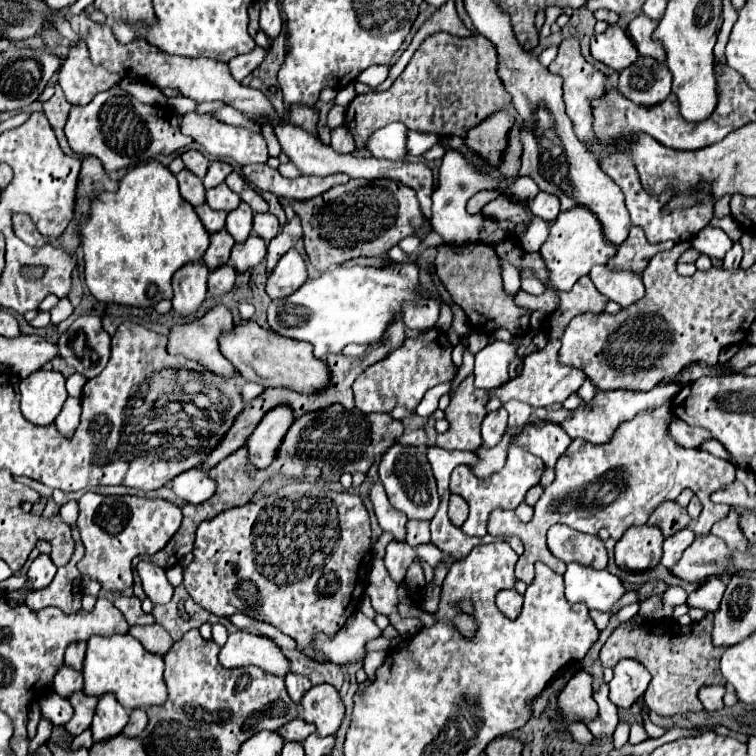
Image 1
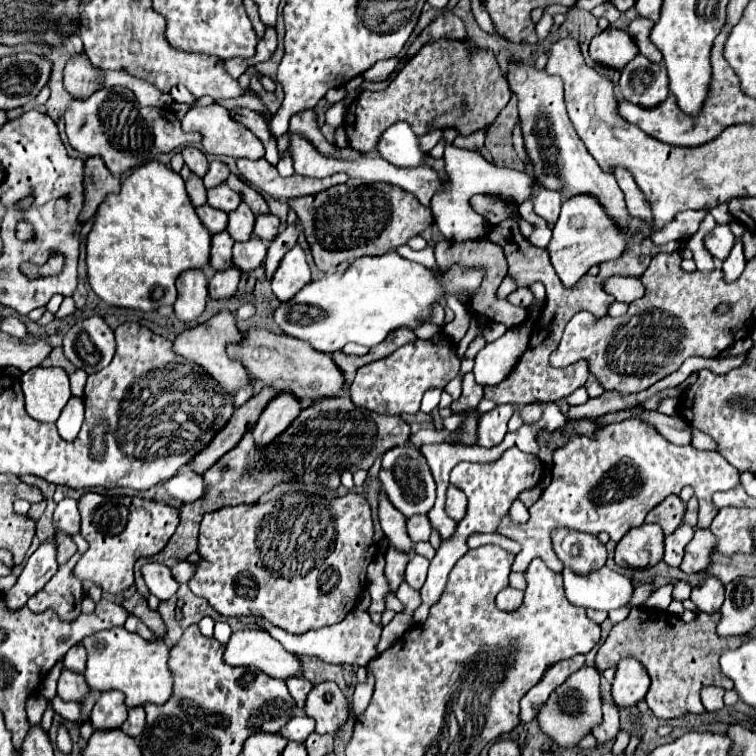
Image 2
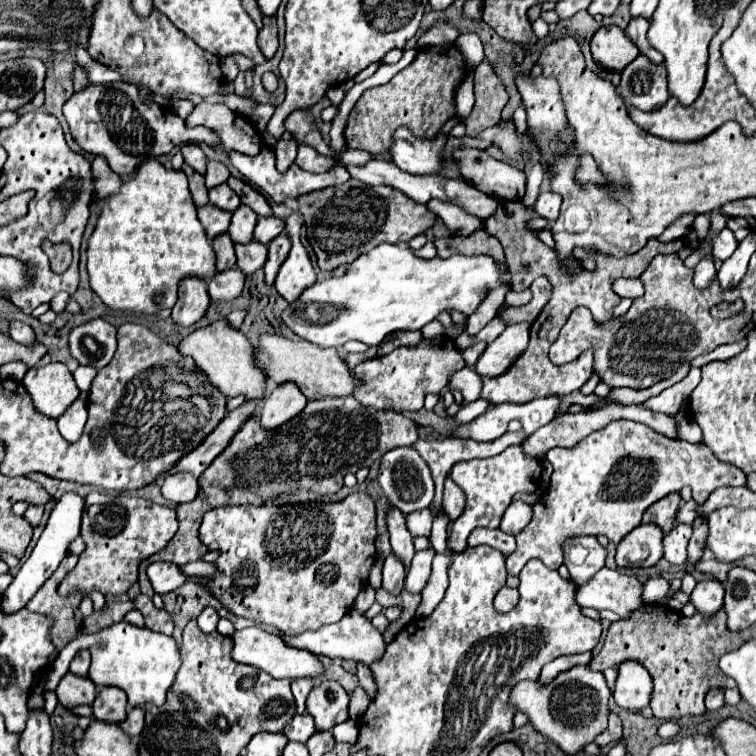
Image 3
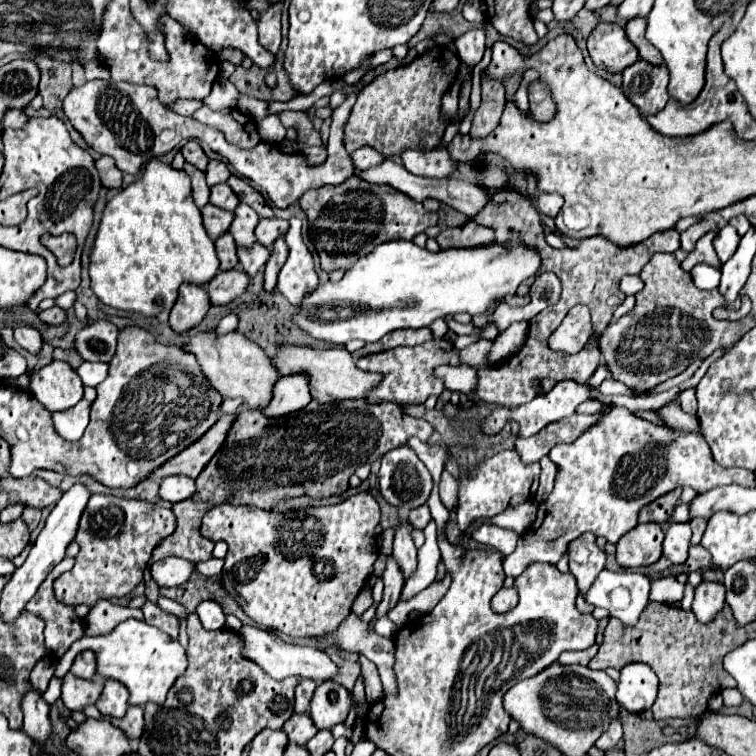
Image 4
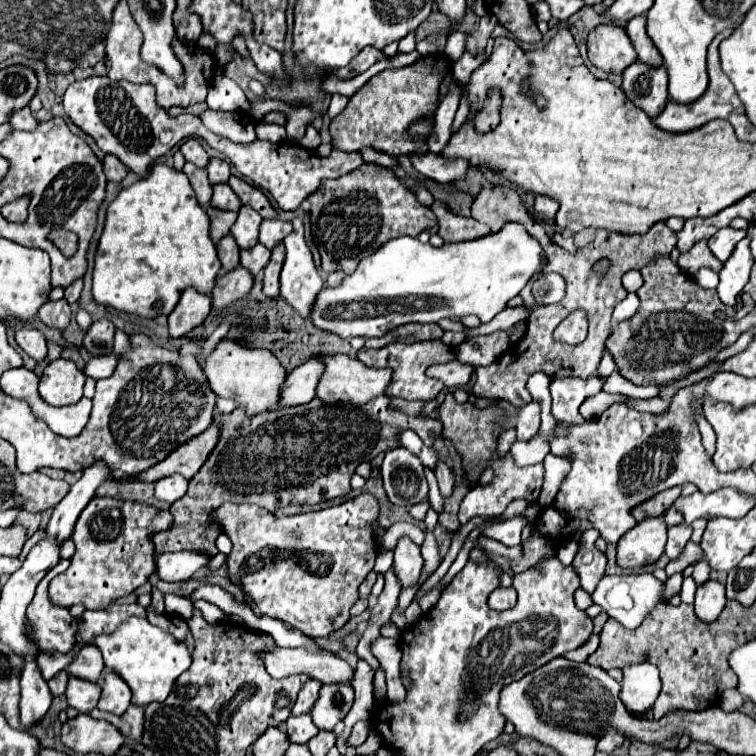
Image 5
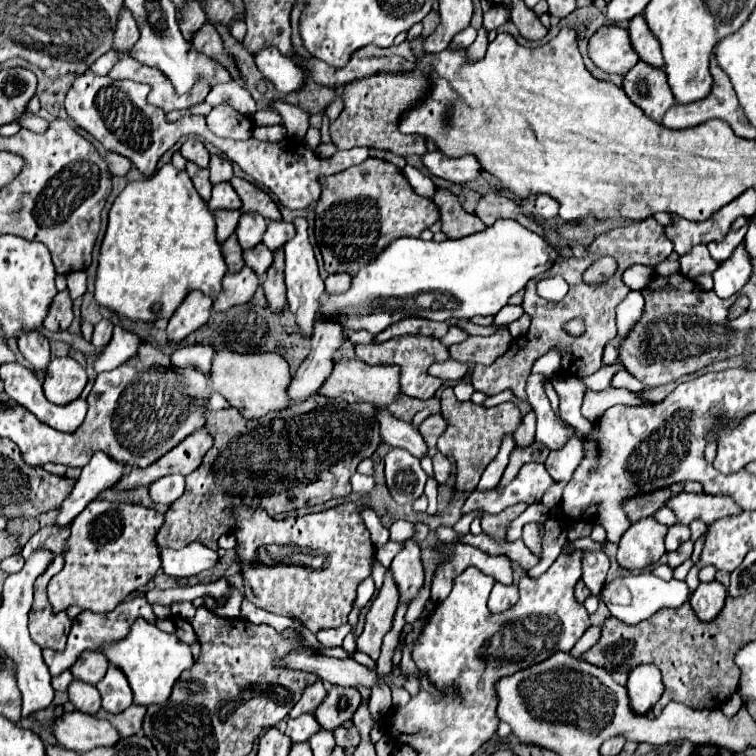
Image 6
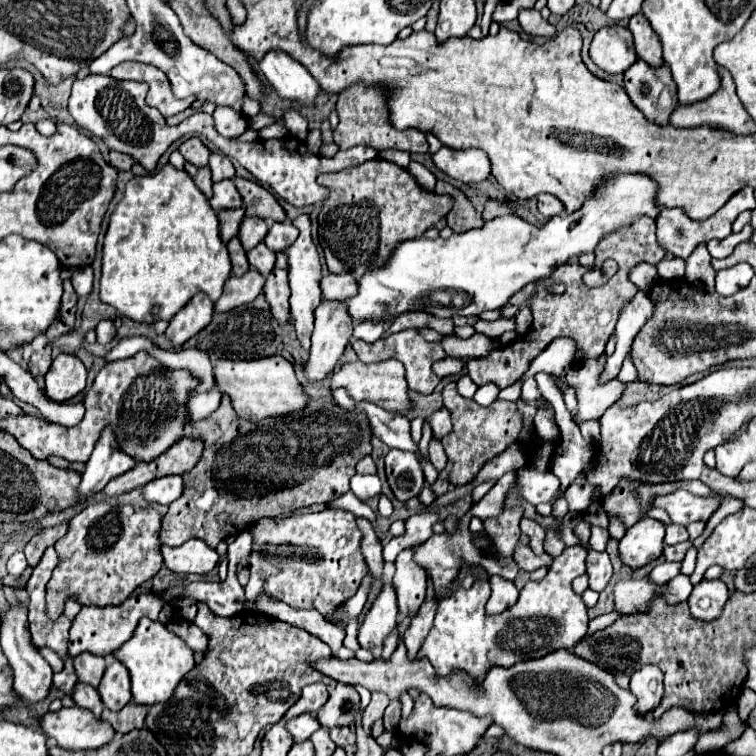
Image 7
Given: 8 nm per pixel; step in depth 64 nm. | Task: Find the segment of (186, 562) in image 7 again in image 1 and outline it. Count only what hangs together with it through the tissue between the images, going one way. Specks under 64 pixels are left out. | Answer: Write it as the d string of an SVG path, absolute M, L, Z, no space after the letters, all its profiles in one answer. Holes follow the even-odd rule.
M140 562L136 568L142 578L142 586L144 586L146 596L154 604L166 604L174 592L174 586L166 578L166 570L156 564L150 564L150 562Z

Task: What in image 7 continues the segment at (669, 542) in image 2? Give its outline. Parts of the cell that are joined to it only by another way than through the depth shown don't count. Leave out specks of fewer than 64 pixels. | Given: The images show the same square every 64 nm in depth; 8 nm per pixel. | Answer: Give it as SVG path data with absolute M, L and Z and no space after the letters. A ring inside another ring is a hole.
M668 524L666 526L666 544L680 544L686 540L688 540L686 526L680 526L680 524Z

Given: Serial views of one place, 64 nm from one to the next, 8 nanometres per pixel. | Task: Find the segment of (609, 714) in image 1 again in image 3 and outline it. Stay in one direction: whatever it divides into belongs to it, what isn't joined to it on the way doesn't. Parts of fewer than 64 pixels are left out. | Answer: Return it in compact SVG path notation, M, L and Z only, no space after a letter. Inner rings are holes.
M610 714L608 718L608 728L596 738L596 744L600 748L608 746L608 744L616 744L618 740L622 738L622 724L620 724L620 718L616 714Z

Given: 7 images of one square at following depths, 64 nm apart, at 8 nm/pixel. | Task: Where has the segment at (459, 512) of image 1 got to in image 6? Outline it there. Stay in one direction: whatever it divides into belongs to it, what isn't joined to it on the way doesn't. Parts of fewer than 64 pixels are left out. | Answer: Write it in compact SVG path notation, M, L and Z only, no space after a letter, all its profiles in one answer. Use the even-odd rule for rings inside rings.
M436 452L432 456L432 462L434 462L434 476L436 476L436 480L440 484L444 484L446 478L448 478L448 474L450 474L450 460L442 452Z

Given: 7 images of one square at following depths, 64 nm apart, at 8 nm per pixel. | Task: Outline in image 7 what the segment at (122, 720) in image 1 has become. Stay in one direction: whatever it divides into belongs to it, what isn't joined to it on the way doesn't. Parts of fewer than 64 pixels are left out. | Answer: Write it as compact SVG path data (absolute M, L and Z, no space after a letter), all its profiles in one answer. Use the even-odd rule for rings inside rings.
M110 660L106 666L104 678L98 686L98 692L102 696L102 702L110 710L122 710L124 704L128 704L132 698L130 694L130 674L128 668L120 660Z

